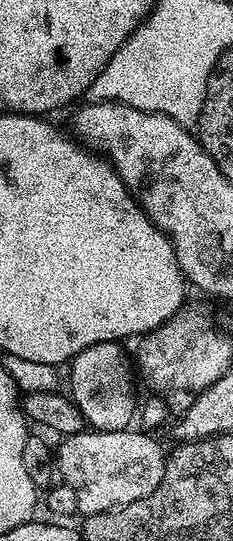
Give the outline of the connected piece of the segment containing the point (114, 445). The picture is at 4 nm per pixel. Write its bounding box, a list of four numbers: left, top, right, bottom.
[57,429,165,517]

